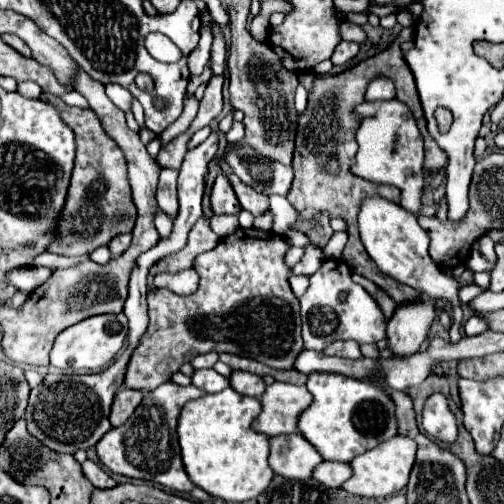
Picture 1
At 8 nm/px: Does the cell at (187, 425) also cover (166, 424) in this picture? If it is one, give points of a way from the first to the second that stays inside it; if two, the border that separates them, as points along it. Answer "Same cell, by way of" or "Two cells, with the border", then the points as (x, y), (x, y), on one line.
Two cells, with the border (195, 487), (195, 484), (190, 480), (186, 472), (182, 460), (177, 425), (184, 406), (191, 401), (202, 398), (207, 393)

